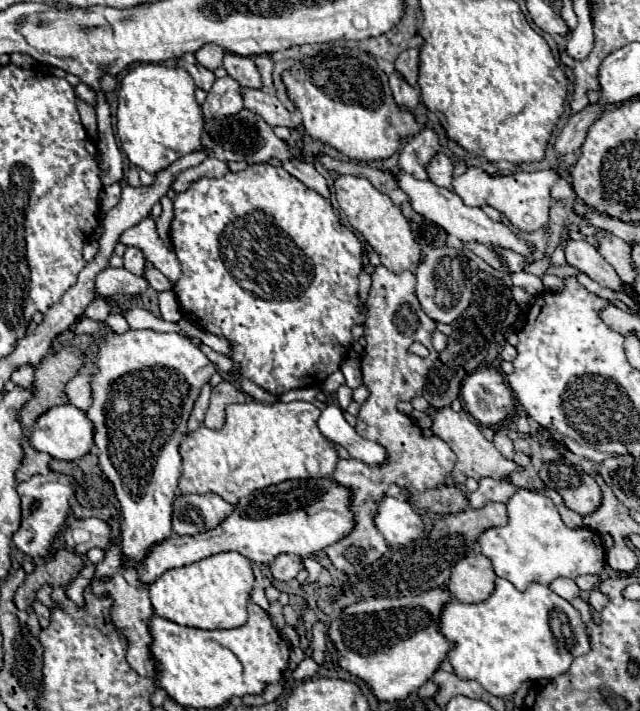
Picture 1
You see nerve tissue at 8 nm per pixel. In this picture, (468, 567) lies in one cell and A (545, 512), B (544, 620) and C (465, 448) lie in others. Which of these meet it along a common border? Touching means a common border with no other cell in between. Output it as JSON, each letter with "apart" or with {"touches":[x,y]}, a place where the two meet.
{"A":{"touches":[488,559]},"B":{"touches":[479,601]},"C":"apart"}

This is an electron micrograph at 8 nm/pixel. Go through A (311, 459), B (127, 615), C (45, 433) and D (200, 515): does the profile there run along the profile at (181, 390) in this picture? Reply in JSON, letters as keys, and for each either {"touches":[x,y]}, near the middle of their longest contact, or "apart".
{"A":{"touches":[181,460]},"B":{"touches":[120,544]},"C":{"touches":[92,429]},"D":{"touches":[171,511]}}

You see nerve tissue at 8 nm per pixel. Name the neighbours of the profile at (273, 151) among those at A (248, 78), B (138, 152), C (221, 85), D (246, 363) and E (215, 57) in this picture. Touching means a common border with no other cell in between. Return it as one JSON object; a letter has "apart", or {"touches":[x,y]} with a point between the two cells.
{"A":"apart","B":{"touches":[201,133]},"C":{"touches":[225,115]},"D":{"touches":[304,183]},"E":"apart"}

